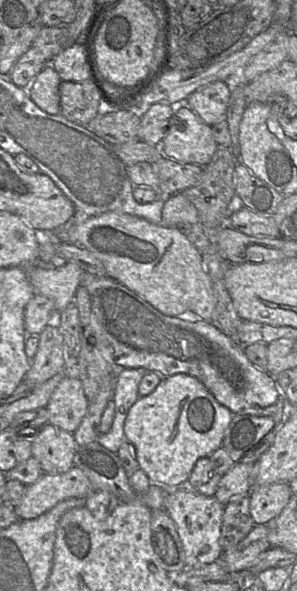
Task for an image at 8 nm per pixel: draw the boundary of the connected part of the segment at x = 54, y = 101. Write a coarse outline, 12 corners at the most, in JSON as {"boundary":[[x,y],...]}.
{"boundary":[[47,64],[28,96],[49,114],[60,114],[58,72]]}

